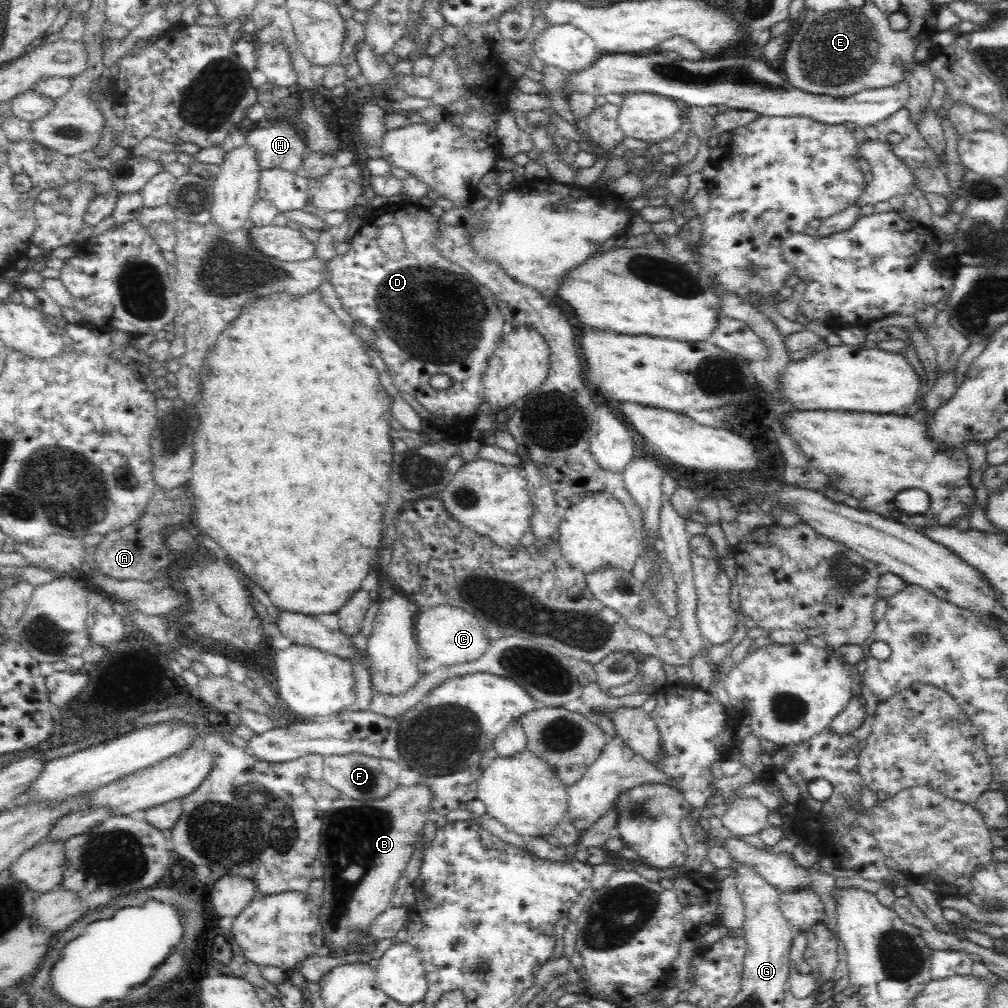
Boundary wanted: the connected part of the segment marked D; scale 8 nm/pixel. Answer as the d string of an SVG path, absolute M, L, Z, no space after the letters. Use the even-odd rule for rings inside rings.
M401 199L399 203L389 203L372 212L366 224L352 236L350 247L345 255L336 255L329 262L329 280L336 291L342 308L348 312L354 322L366 328L374 328L376 339L374 347L385 362L394 386L400 391L412 394L431 416L425 420L430 428L444 429L444 436L455 443L468 442L476 437L471 428L471 421L478 414L478 407L484 402L484 385L482 374L488 368L488 360L503 338L502 326L505 320L496 306L494 295L486 287L478 284L472 286L464 282L467 276L460 276L464 269L456 263L442 257L434 247L439 234L440 217L432 216L418 202ZM382 226L398 226L405 243L405 255L394 261L382 253L378 245L378 232ZM433 374L448 374L452 386L438 392L430 386Z

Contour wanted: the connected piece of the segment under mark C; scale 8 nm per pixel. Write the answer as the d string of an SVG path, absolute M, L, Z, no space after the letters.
M444 605L424 608L422 612L418 612L414 623L413 630L418 648L422 648L428 658L434 658L438 664L444 666L475 661L486 652L490 644L490 638L478 619L461 608Z

